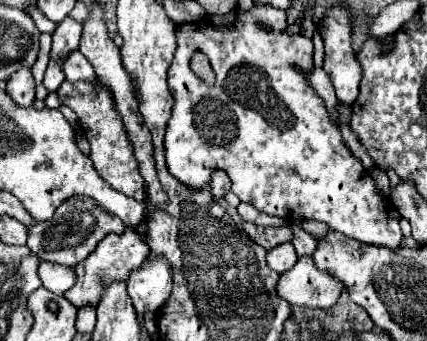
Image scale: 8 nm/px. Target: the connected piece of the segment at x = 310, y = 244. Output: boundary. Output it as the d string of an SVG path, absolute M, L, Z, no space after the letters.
M288 224L288 226L290 226L292 232L294 232L292 244L294 244L298 256L302 256L302 254L310 254L310 256L312 256L314 250L316 250L316 246L318 246L318 240L316 240L312 234L304 232L298 224Z

